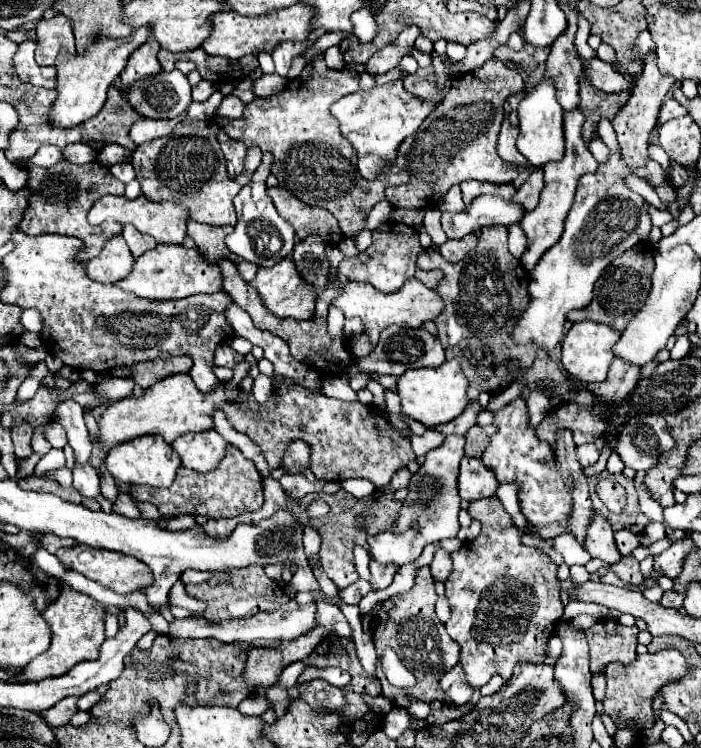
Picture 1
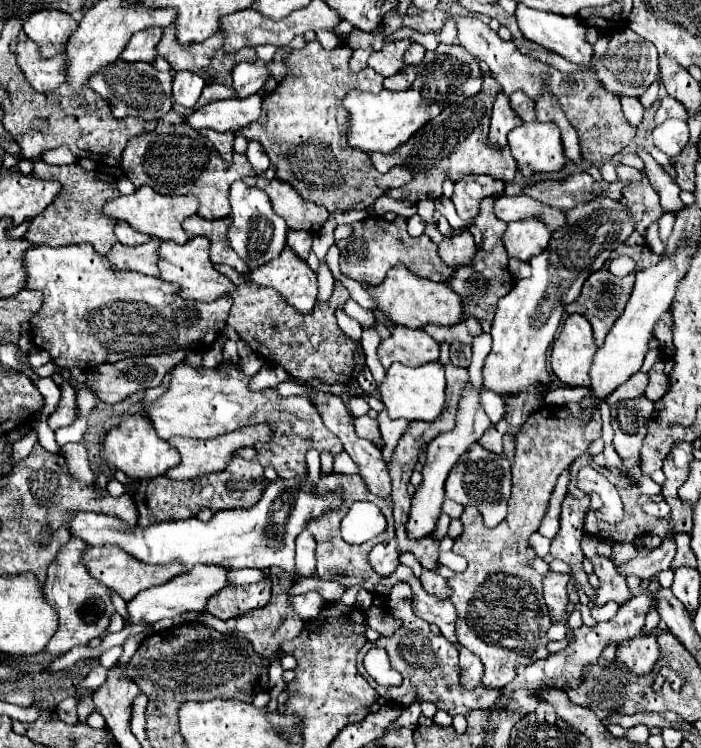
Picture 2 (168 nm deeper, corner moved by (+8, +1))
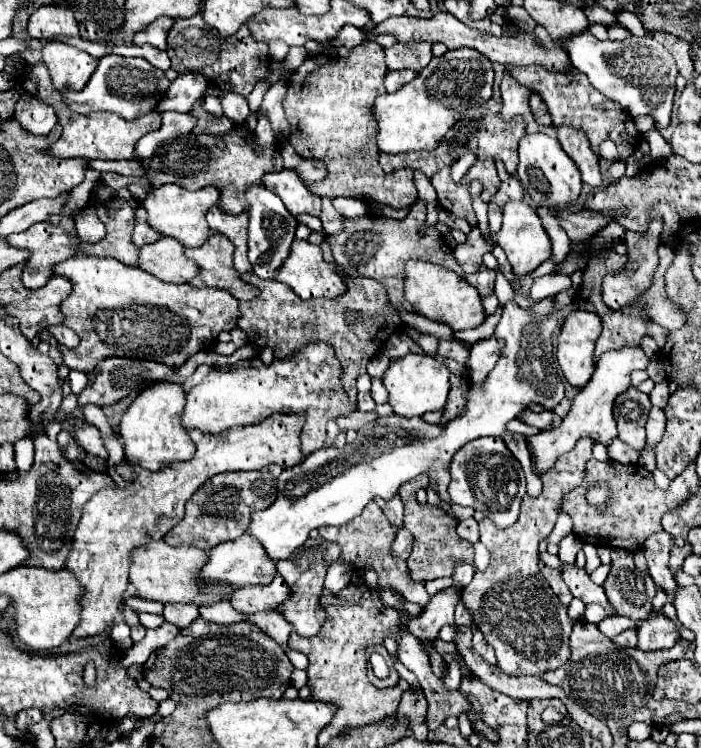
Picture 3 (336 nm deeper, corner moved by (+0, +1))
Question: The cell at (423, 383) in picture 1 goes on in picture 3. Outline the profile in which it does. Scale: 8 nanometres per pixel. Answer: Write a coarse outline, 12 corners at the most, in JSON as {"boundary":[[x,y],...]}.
{"boundary":[[433,356],[389,364],[383,384],[397,416],[445,406],[449,370]]}

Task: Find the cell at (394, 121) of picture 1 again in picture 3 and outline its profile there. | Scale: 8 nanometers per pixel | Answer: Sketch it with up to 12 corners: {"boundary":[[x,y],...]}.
{"boundary":[[473,48],[433,58],[377,96],[381,152],[435,150],[491,98]]}

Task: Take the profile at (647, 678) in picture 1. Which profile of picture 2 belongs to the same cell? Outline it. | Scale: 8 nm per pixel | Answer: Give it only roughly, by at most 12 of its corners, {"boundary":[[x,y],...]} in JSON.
{"boundary":[[635,636],[617,646],[617,660],[635,676],[659,662],[655,636]]}

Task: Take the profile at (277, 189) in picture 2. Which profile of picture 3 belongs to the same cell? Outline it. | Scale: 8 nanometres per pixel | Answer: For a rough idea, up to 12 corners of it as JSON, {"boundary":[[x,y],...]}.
{"boundary":[[295,170],[263,176],[285,208],[321,214],[321,198],[311,194]]}

